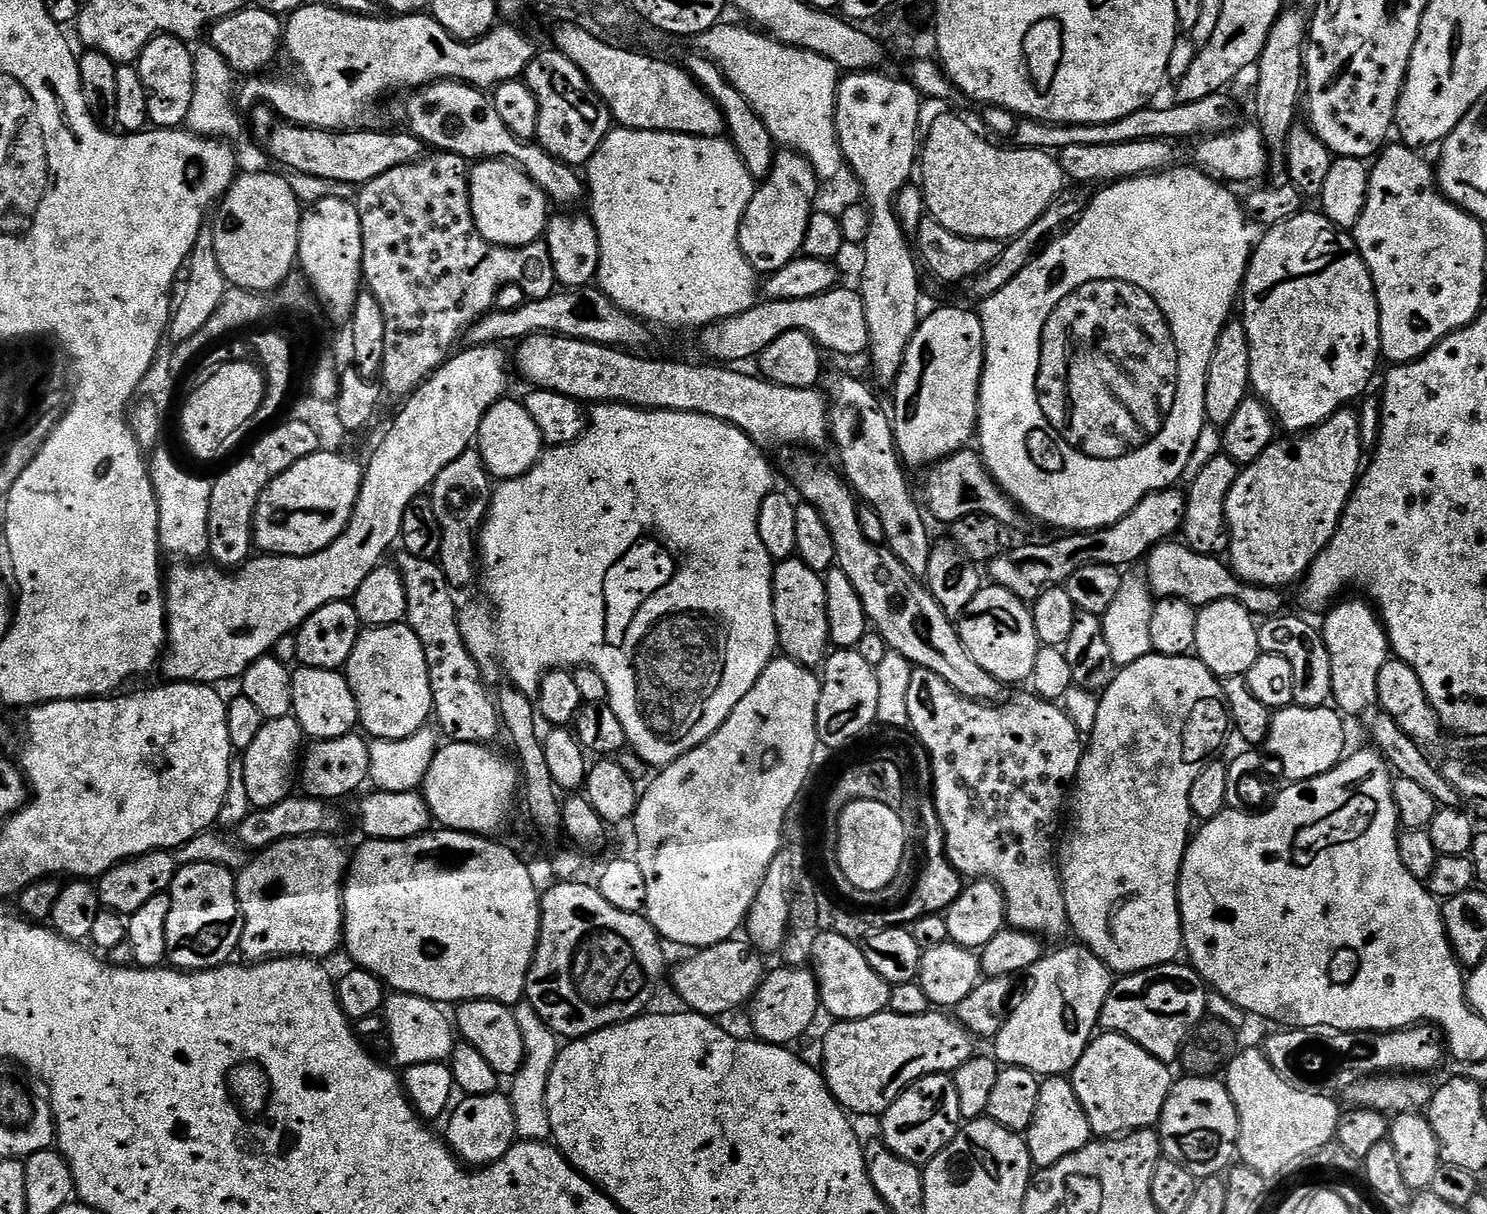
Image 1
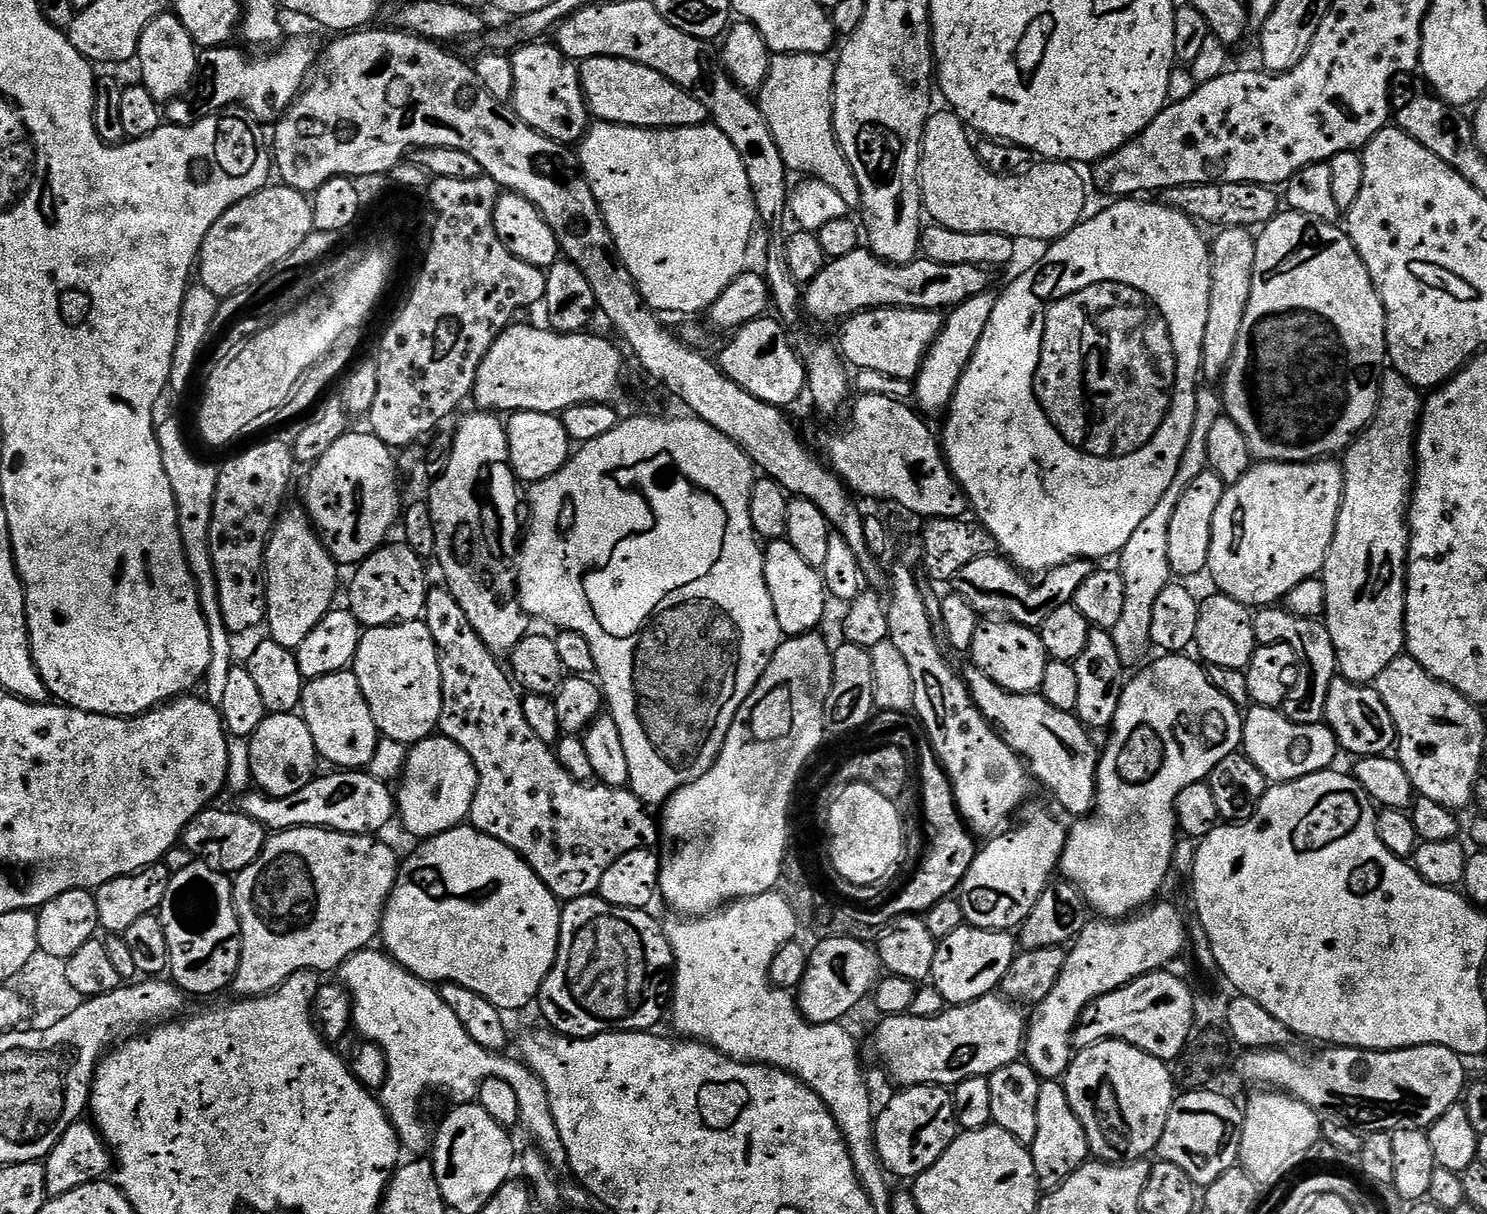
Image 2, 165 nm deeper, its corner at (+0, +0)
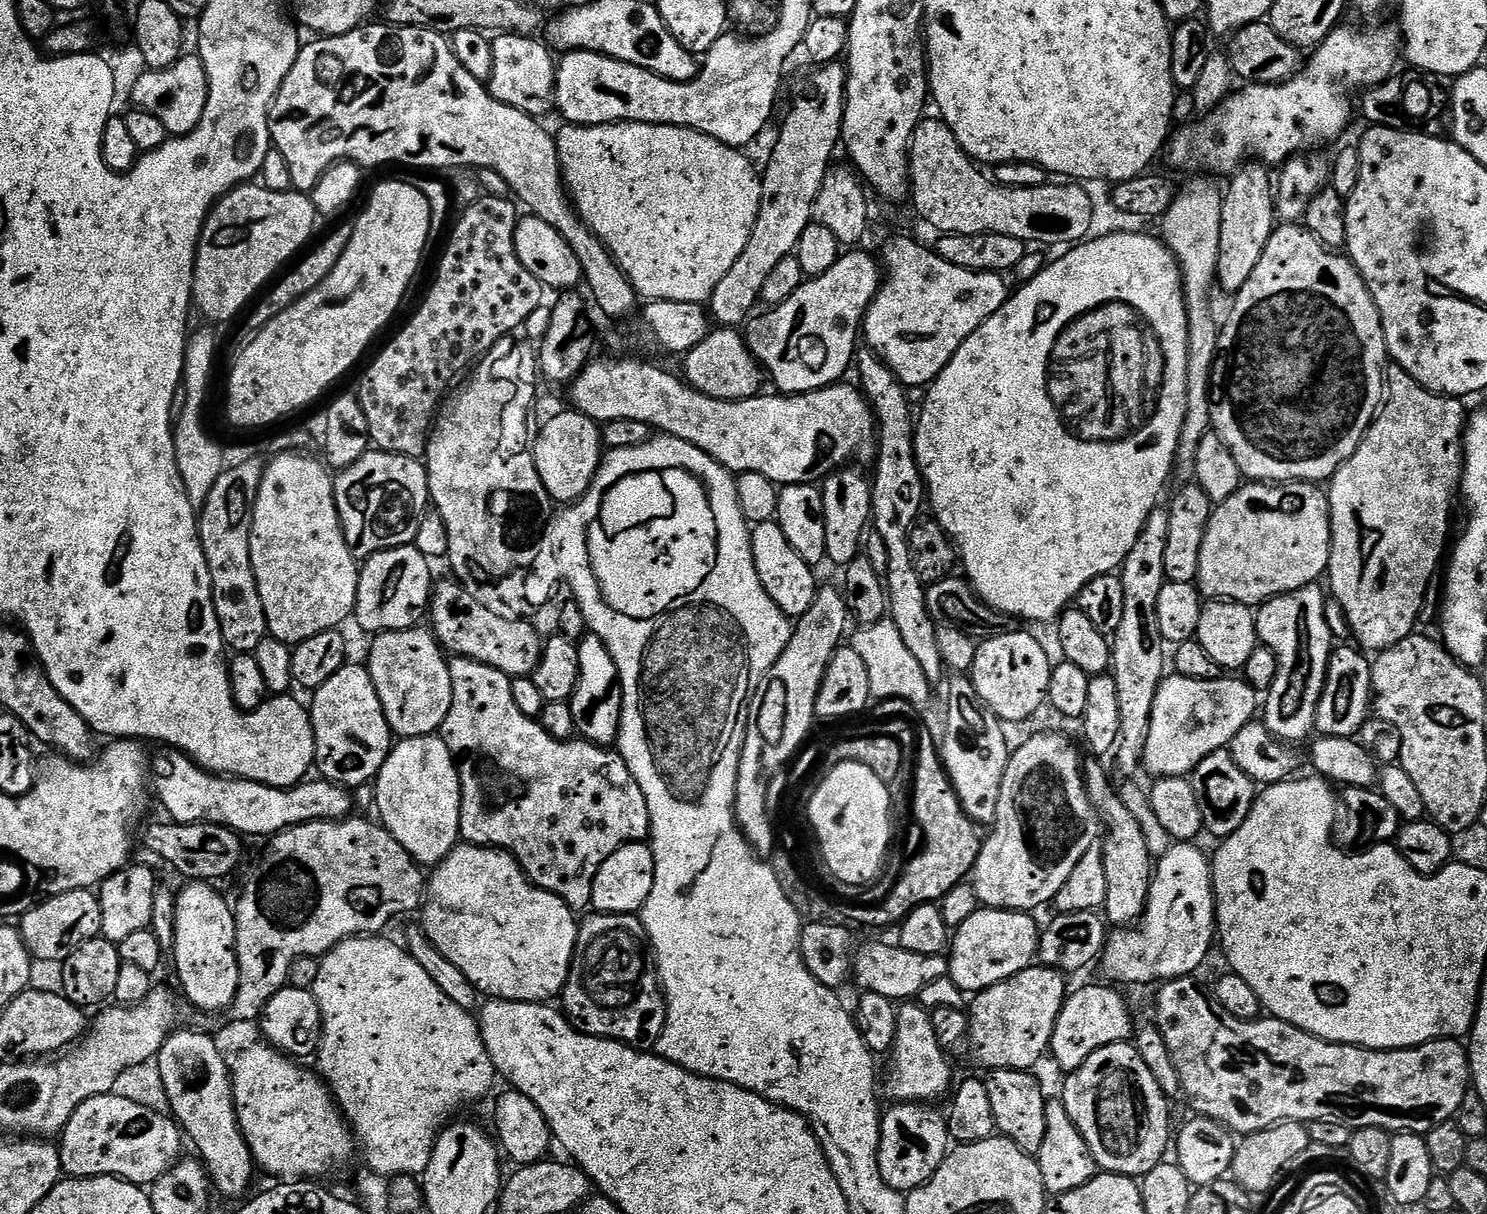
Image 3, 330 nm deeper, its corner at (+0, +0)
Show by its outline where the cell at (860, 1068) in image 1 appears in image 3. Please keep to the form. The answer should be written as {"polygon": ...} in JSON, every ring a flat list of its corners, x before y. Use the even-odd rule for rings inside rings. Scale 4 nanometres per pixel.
{"polygon":[[1033,966,1014,974,1010,979,990,986,984,992,975,993,976,1000,970,1004,970,1045,976,1051,976,1060,984,1070,997,1068,1035,1069,1035,1064,1049,1051,1054,1026,1058,1014,1066,999,1064,992,1065,973,1057,972,1055,968]]}

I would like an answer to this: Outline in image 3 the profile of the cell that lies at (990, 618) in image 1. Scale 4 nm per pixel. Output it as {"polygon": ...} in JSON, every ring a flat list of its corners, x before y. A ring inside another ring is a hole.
{"polygon":[[1017,630,1010,634,979,641,970,677,982,701,992,708,992,712,1001,721,1028,720,1040,707,1045,707,1053,667,1053,661,1048,661,1047,650,1030,633]]}

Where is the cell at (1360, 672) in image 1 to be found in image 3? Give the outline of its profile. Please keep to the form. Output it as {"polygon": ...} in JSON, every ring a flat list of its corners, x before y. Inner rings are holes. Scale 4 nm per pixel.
{"polygon":[[1389,363,1382,411,1368,427,1356,453,1327,485,1328,509,1332,511,1327,587,1330,592,1332,587,1331,595,1341,604,1351,635,1365,653,1382,653,1417,631,1428,583,1436,572,1436,563,1446,556,1444,543,1448,540,1452,499,1457,499,1460,477,1464,475,1464,404,1463,399,1429,392,1403,366]]}

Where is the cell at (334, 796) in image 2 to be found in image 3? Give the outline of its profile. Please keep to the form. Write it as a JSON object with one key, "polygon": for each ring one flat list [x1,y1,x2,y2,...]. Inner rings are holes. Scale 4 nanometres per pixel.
{"polygon":[[165,747,157,756,150,760,150,780,154,785,154,796,160,799,160,804,169,812,173,824,213,824,226,827,239,833,241,837,265,836,271,838,285,828,295,828,298,824,307,824,314,820,330,820,339,822,351,817,353,793,338,784,332,784,323,778,309,779,294,788,275,788,269,784,259,784,253,780,242,780,230,776,213,774,206,768,201,768,192,757,181,752,179,748]]}

